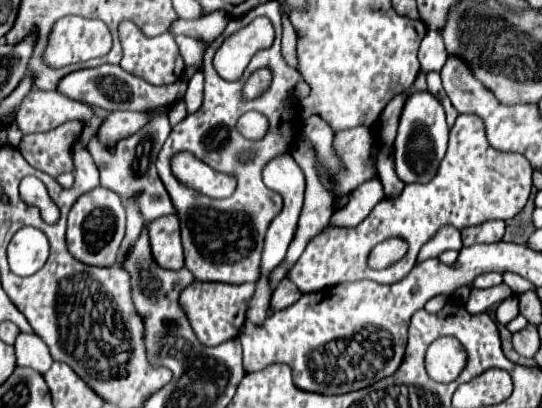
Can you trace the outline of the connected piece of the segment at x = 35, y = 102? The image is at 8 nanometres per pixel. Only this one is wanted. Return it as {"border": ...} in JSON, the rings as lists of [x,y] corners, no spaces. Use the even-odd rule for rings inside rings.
{"border":[[[31,91],[19,105],[17,127],[23,135],[29,133],[47,133],[67,121],[79,119],[89,121],[93,109],[85,103],[71,101],[69,97],[57,91]]]}

